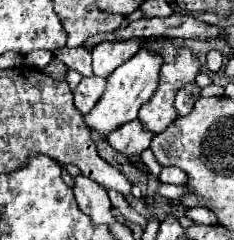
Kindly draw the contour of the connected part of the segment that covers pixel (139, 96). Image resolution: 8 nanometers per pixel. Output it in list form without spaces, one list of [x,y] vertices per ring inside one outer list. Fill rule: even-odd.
[[[144,48],[140,50],[138,54],[134,54],[128,62],[124,62],[122,66],[118,66],[112,74],[110,74],[110,80],[108,80],[108,86],[106,86],[106,92],[104,96],[100,98],[100,102],[92,108],[90,114],[84,116],[86,124],[90,128],[96,128],[100,130],[102,134],[108,134],[112,132],[114,128],[134,120],[138,116],[138,110],[142,104],[146,104],[156,88],[158,88],[158,80],[160,80],[160,66],[162,66],[162,56]]]

